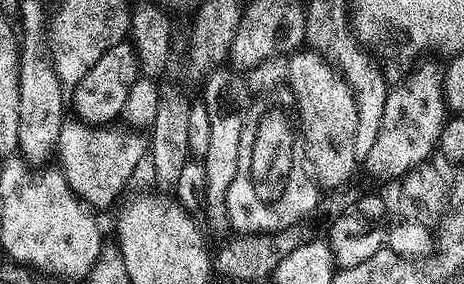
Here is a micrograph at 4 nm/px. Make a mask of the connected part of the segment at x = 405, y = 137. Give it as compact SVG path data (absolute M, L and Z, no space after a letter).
M428 60L417 61L407 71L409 74L397 86L395 83L389 89L386 108L382 111L382 125L378 128L378 140L370 148L370 156L362 160L363 169L365 166L372 178L381 178L384 182L403 179L424 166L437 149L446 121L445 67L436 62L424 61Z

